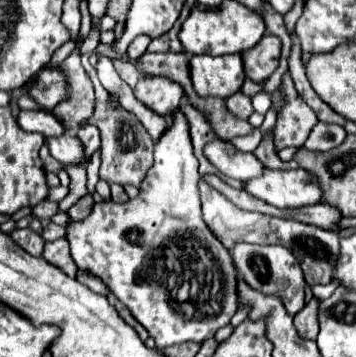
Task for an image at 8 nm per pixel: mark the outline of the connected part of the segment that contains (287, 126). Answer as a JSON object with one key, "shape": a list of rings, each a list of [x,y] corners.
{"shape":[[[288,74],[282,80],[282,90],[286,92],[286,106],[278,114],[278,122],[274,126],[276,152],[280,152],[282,148],[288,148],[288,146],[302,148],[310,130],[318,122],[314,118],[314,112],[306,106],[306,102],[302,102],[302,98],[298,98],[298,94],[294,94],[294,84]]]}

